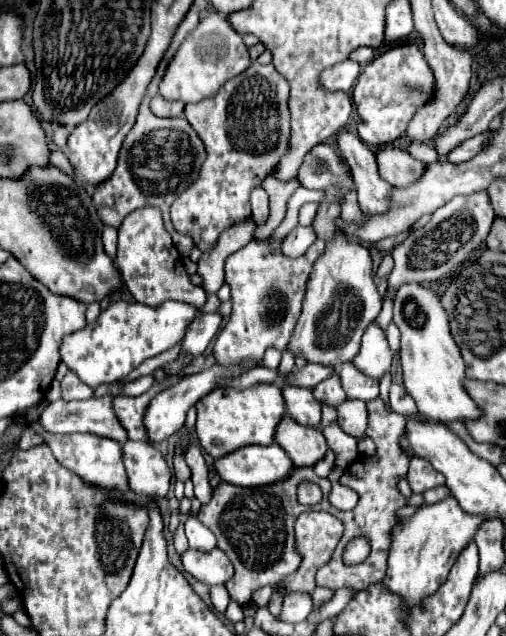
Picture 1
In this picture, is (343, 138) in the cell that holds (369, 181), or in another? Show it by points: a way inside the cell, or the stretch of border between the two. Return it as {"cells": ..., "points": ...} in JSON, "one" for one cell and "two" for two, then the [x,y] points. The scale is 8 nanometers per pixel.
{"cells":"one","points":[[358,153]]}

